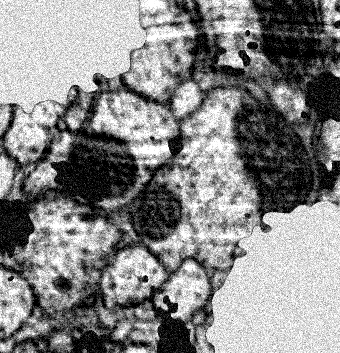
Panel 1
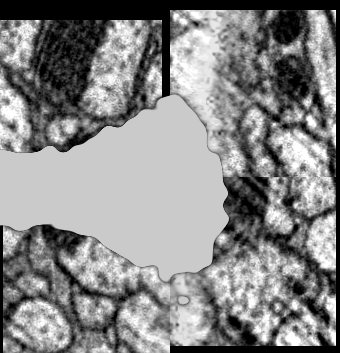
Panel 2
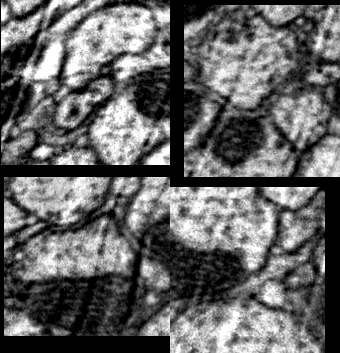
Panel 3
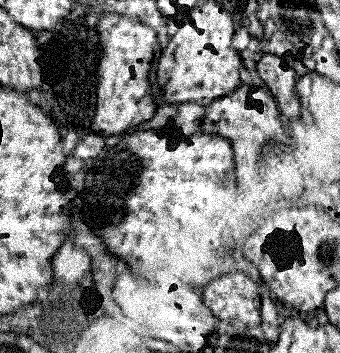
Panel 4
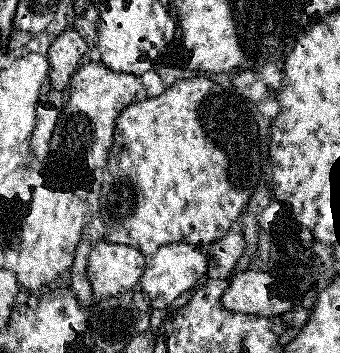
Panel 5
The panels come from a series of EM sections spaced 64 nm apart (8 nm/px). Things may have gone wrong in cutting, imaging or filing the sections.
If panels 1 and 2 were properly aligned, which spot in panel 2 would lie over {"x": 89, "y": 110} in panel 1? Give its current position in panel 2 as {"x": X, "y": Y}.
{"x": 250, "y": 160}

